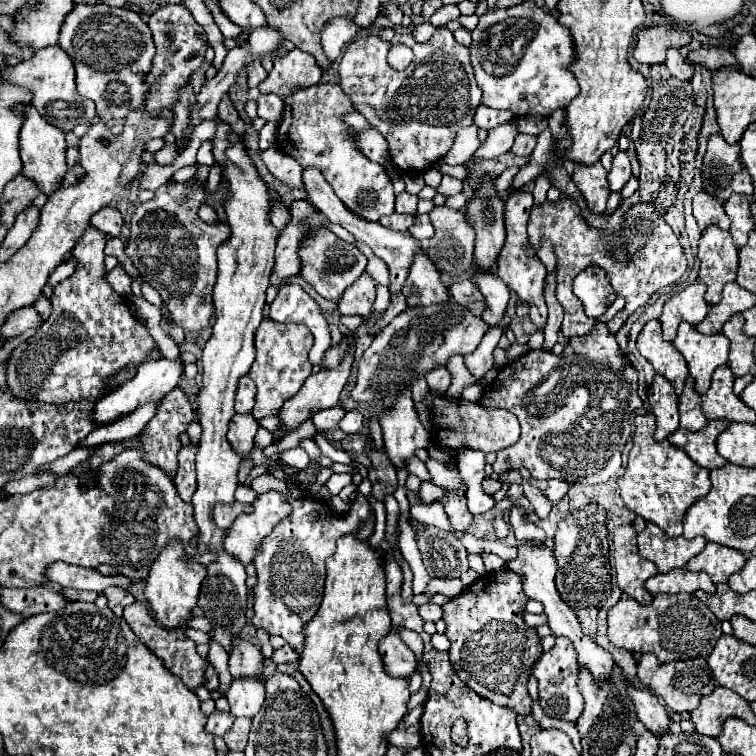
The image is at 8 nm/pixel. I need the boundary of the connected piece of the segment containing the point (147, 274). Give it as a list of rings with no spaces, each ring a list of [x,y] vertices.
[[[196,177],[186,183],[168,181],[160,185],[154,193],[152,201],[140,203],[130,219],[130,237],[126,245],[126,255],[132,259],[134,267],[140,271],[140,275],[160,293],[162,301],[166,303],[166,309],[172,313],[172,319],[178,327],[188,331],[200,331],[210,323],[210,315],[214,313],[212,305],[212,289],[216,283],[216,249],[228,239],[228,225],[226,221],[206,223],[198,217],[198,209],[204,203],[206,187]]]

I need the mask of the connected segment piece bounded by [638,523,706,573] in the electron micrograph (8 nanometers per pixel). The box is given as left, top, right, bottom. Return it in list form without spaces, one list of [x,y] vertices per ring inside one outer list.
[[[646,523],[646,529],[638,535],[640,555],[652,561],[660,573],[668,573],[676,567],[686,567],[686,563],[696,557],[704,547],[704,537],[696,537],[692,541],[684,537],[670,539],[654,523]]]

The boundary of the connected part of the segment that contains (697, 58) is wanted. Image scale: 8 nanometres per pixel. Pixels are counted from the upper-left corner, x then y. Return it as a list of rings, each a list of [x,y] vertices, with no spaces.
[[[704,47],[704,49],[698,49],[698,51],[690,51],[688,53],[688,61],[694,63],[694,65],[702,65],[702,67],[706,67],[710,71],[720,69],[720,67],[738,69],[736,57],[730,51],[716,49],[716,47]]]

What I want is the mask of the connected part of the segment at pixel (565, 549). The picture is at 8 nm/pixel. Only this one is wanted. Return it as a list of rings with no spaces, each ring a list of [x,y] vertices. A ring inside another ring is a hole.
[[[600,503],[584,505],[580,511],[572,511],[566,519],[562,519],[554,535],[554,559],[558,563],[556,589],[562,601],[568,603],[580,619],[584,633],[588,633],[590,637],[594,637],[596,633],[598,611],[612,595],[612,581],[616,575],[612,565],[612,547],[608,543],[606,515],[608,511]]]

